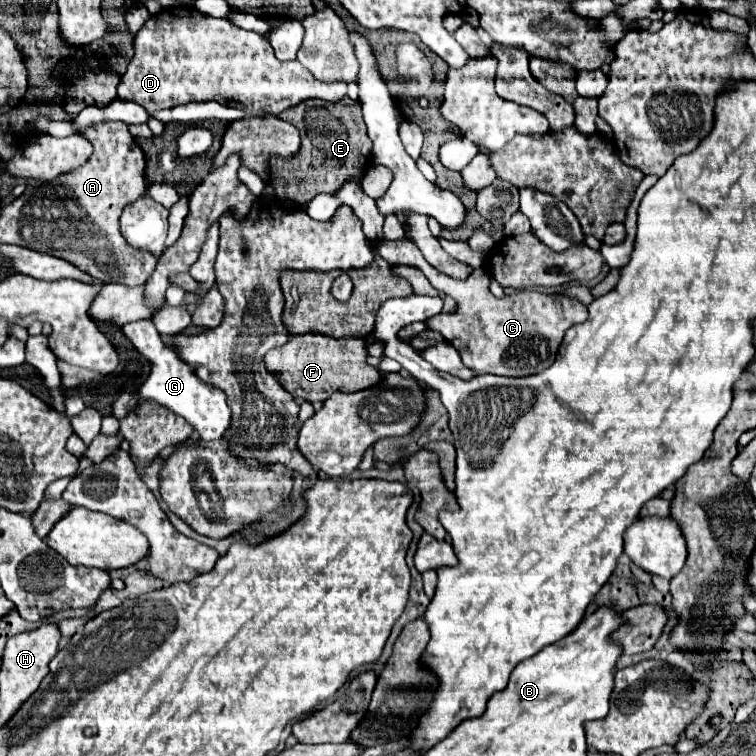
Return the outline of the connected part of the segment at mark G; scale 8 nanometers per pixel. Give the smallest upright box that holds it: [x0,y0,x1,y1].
[123,319,231,441]

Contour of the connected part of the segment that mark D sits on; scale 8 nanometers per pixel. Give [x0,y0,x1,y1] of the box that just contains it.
[117,7,339,117]

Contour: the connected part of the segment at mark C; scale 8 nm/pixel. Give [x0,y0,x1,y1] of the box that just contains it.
[377,239,587,377]

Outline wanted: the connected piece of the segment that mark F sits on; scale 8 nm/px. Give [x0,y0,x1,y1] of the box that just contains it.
[265,333,383,403]

